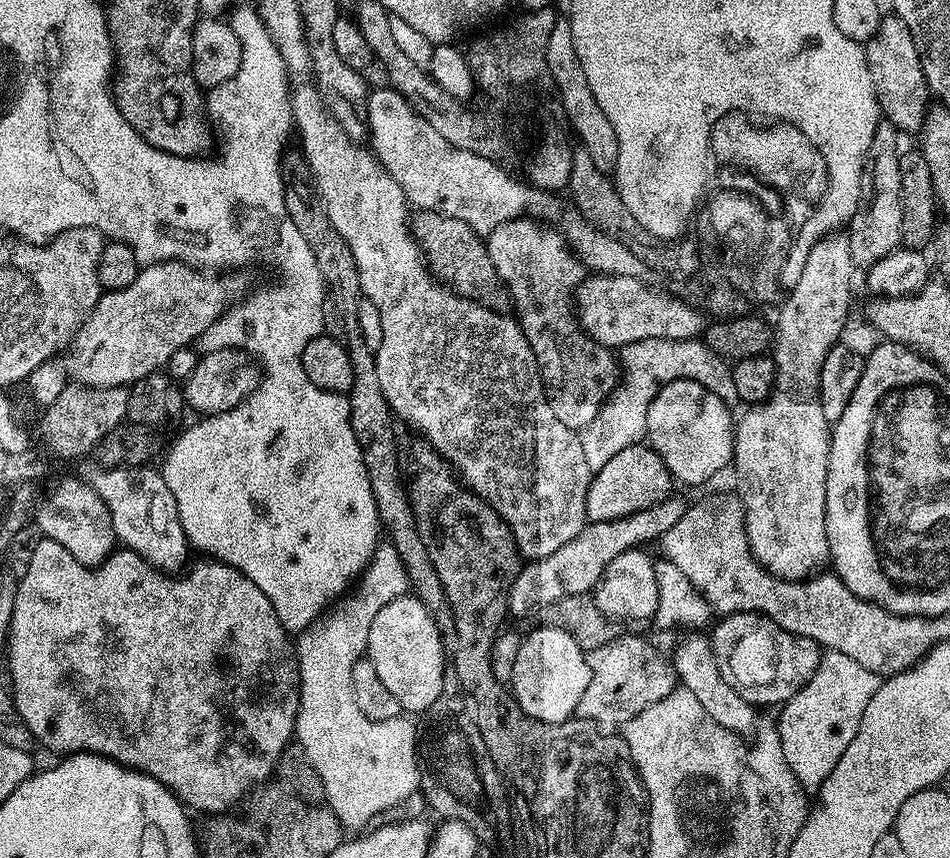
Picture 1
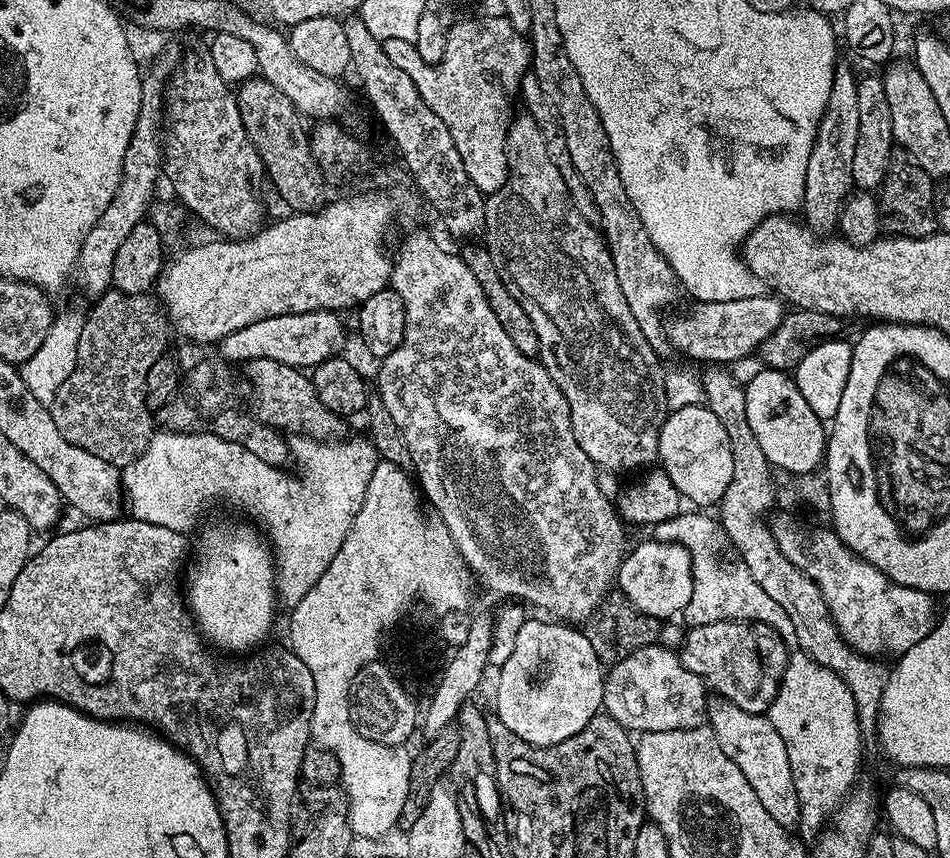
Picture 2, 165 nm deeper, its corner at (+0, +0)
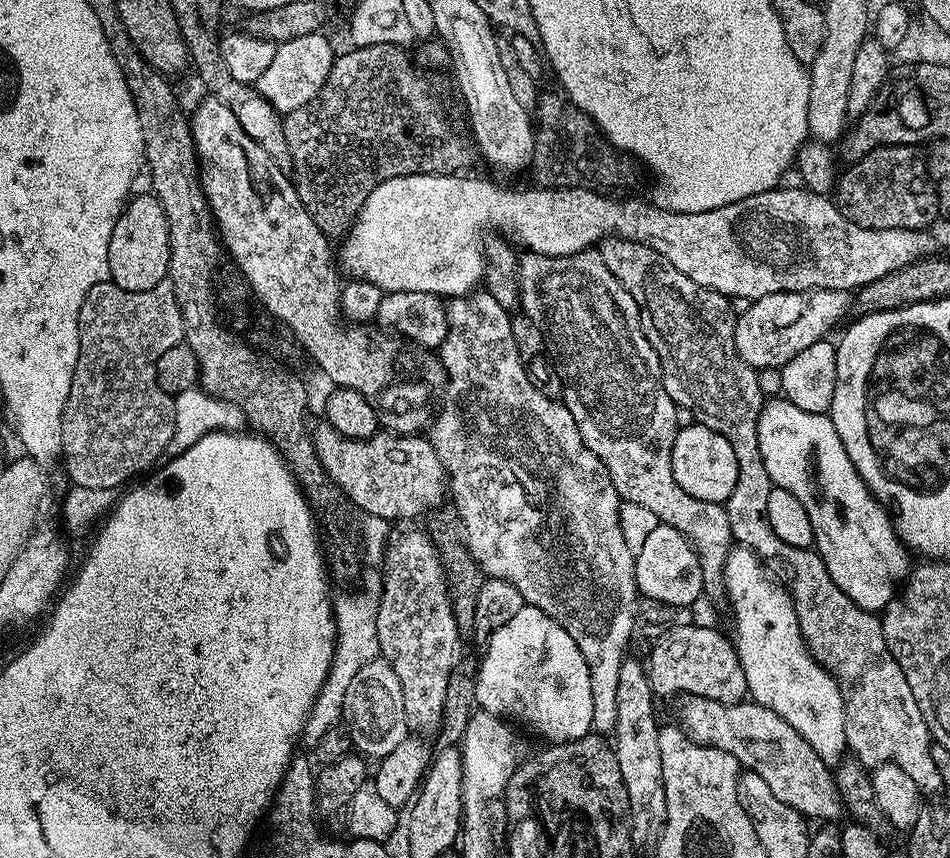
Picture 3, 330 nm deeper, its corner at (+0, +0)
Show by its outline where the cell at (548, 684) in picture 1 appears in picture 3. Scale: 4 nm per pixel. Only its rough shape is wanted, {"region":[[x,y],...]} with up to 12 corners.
{"region":[[525,604],[479,657],[476,703],[567,744],[592,732],[582,650]]}

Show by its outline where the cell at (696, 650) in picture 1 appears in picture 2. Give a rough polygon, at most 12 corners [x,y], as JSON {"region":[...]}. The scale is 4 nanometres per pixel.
{"region":[[712,698],[706,720],[766,814],[799,825],[786,742],[771,719]]}

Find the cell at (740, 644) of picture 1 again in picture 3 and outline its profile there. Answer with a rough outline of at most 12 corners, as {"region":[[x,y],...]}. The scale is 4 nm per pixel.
{"region":[[693,622],[650,649],[657,697],[748,696],[736,645]]}

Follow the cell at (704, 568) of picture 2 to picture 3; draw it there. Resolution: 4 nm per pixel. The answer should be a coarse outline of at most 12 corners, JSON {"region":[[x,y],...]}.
{"region":[[733,546],[724,595],[748,696],[824,764],[848,747],[836,679],[792,593]]}

